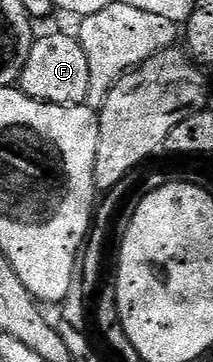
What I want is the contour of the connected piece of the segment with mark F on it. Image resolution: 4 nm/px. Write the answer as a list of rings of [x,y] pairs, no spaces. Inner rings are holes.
[[[48,34],[37,37],[30,48],[26,68],[22,68],[19,89],[26,96],[39,102],[49,102],[55,106],[82,106],[87,103],[90,92],[90,64],[82,48],[79,37],[68,34]]]

